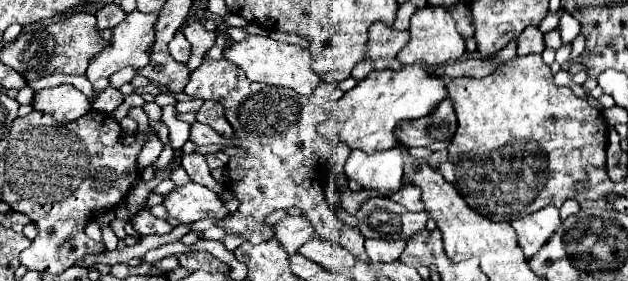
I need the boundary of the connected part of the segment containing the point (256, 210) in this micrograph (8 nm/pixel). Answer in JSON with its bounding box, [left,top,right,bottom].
[185,57,367,261]

